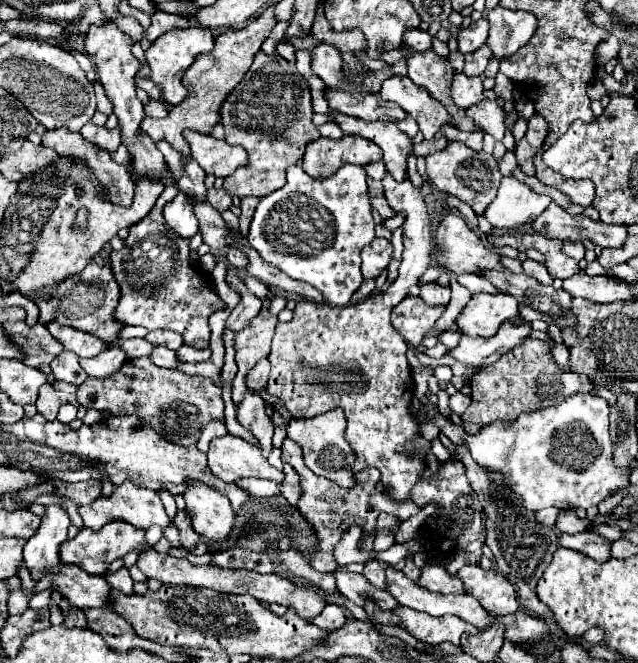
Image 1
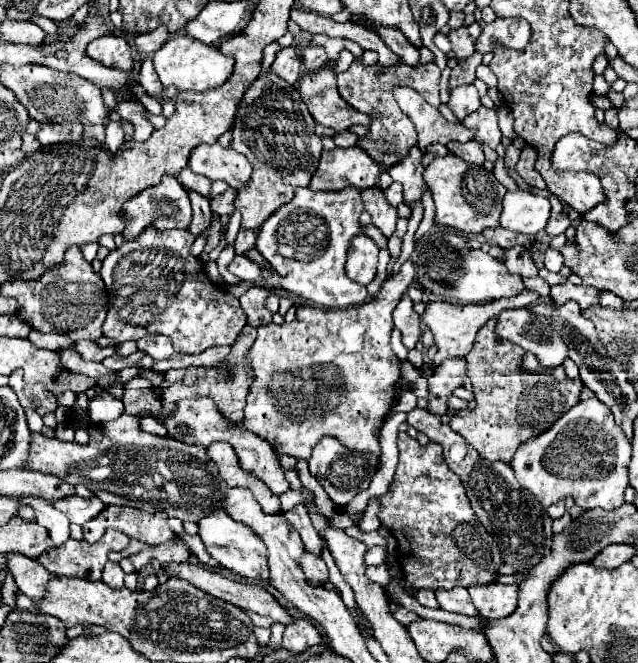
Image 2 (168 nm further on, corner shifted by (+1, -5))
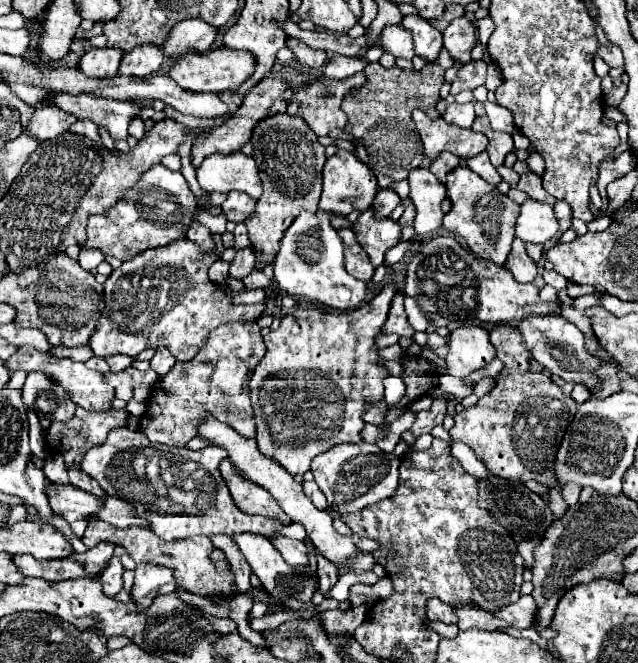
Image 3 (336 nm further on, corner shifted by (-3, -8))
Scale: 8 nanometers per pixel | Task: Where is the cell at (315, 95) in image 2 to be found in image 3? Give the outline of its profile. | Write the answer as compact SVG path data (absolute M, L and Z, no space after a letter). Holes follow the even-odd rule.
M363 71L343 80L324 78L320 82L310 82L308 88L294 94L286 112L304 118L304 122L316 136L328 136L328 130L344 128L348 122L346 114L340 110L344 92L349 92L358 85L362 86L365 82Z

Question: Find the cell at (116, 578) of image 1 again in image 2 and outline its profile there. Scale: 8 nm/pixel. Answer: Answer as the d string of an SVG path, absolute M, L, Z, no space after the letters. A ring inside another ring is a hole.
M106 563L104 567L104 575L102 575L102 581L112 587L112 589L122 589L124 587L124 571L120 569L118 563Z

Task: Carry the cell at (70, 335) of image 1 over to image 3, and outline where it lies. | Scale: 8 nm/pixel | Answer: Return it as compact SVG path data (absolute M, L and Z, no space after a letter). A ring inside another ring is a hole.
M108 356L106 362L110 366L110 372L122 372L132 364L132 358L128 358L128 356Z

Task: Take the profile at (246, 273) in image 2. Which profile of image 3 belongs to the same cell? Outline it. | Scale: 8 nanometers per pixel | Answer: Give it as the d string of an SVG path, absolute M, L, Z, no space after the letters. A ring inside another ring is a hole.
M266 266L264 270L252 270L252 274L248 278L244 278L244 286L250 290L250 288L270 288L272 286L272 280L274 280L274 270L272 266Z

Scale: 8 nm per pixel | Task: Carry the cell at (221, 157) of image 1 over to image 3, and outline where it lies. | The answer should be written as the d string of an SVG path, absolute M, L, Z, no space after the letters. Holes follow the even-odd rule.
M212 154L196 170L198 184L204 192L230 192L238 190L258 200L262 184L258 178L258 166L252 156L236 154Z

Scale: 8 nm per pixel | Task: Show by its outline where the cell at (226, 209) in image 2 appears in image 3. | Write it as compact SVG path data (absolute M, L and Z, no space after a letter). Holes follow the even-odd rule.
M228 192L228 198L222 204L222 212L228 222L244 222L256 212L256 200L246 196L244 192Z

